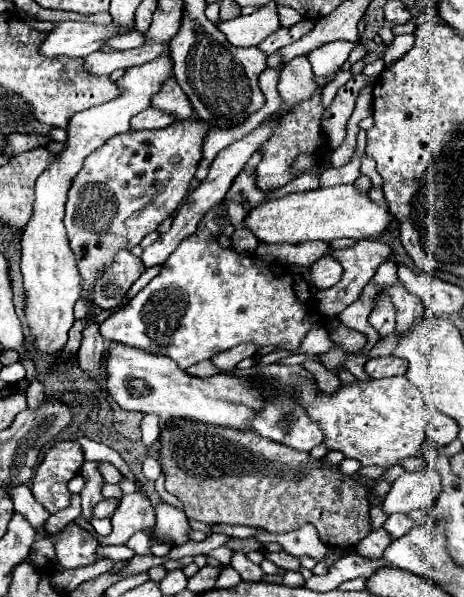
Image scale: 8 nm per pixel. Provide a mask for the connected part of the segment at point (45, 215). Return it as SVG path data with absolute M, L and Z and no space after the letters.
M162 53L160 57L138 65L128 67L126 73L116 81L120 95L112 101L92 107L88 111L76 113L68 127L68 139L66 149L56 153L50 165L42 171L42 175L36 179L36 199L34 199L34 211L28 219L28 225L22 233L22 275L24 275L24 291L26 291L26 321L32 331L34 343L40 353L54 353L62 349L68 341L68 331L74 323L74 303L80 299L80 275L76 269L74 255L68 247L66 231L64 231L64 205L66 205L66 193L72 185L72 179L82 169L84 159L100 149L112 135L128 133L130 119L138 115L140 111L148 109L152 103L152 97L162 89L164 81L170 79L172 73L172 59L168 53Z

